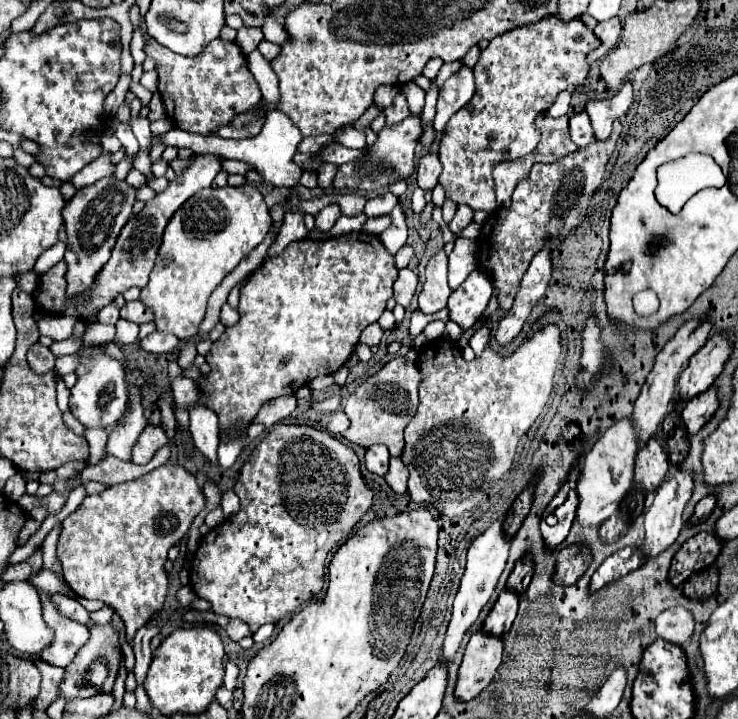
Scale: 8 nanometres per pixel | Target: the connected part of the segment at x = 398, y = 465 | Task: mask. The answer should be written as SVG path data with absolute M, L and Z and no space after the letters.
M391 457L389 473L387 473L385 481L393 489L393 493L397 493L397 495L405 495L407 493L407 477L409 477L409 471L403 465L403 461L399 457Z

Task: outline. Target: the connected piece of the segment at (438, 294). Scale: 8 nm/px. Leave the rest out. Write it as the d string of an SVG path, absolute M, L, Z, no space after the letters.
M437 251L425 271L425 285L419 293L419 309L427 315L441 311L447 305L451 289L447 285L447 255L445 251Z

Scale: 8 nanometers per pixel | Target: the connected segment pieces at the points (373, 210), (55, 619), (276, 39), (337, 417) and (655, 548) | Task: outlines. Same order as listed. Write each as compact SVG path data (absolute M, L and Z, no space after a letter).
M385 193L381 197L369 199L365 205L365 215L367 217L381 217L381 215L389 215L393 211L393 207L399 203L399 199L393 193Z
M41 589L37 591L43 605L43 619L47 621L47 625L51 625L55 633L55 641L41 653L41 659L55 667L67 667L75 659L77 651L85 645L87 627L61 615L57 611L57 605L51 601L51 595Z
M273 15L267 17L267 21L263 25L263 33L265 33L267 41L273 41L277 45L281 45L281 43L285 43L289 39L289 35L285 33L285 27Z
M335 411L335 413L323 415L319 425L323 429L327 429L331 435L343 435L347 431L347 427L349 427L349 419L347 419L347 415L343 411Z
M679 469L671 477L667 477L659 489L655 491L655 499L651 507L645 513L645 541L643 553L651 553L651 557L657 557L661 551L665 551L679 535L683 527L683 509L693 493L693 473L689 469Z

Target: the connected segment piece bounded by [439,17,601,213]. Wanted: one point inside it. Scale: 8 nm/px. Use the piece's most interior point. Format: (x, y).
(519, 75)

